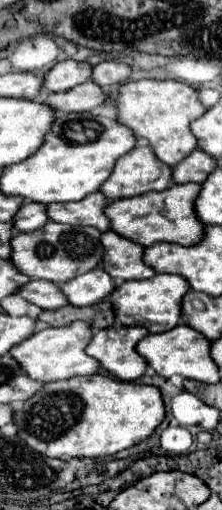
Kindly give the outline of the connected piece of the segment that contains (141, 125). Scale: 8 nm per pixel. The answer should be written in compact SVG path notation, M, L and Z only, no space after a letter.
M127 81L119 87L119 95L115 99L117 121L133 131L137 139L147 139L153 153L159 161L173 167L181 159L185 159L195 147L197 139L189 131L189 123L205 113L205 107L197 99L197 93L187 83L179 81Z

